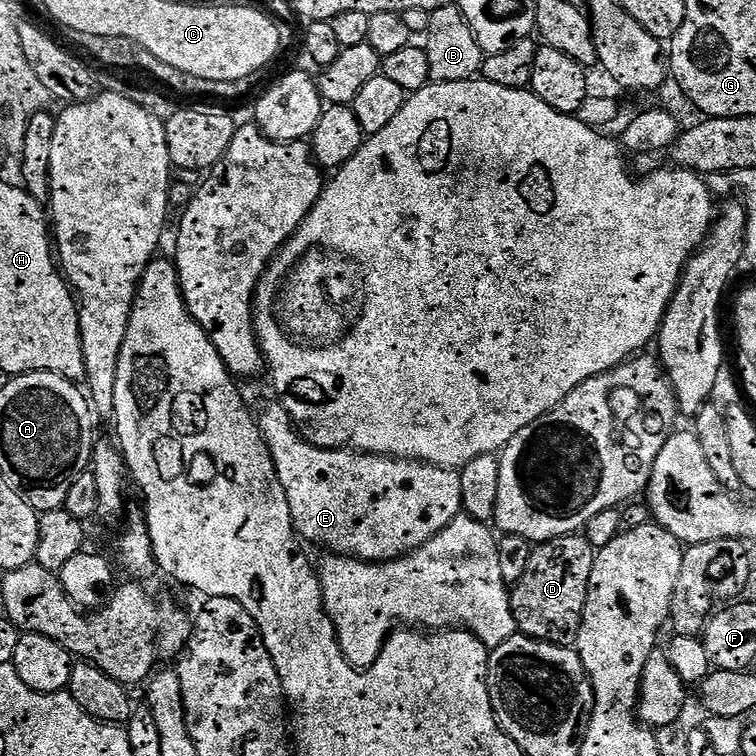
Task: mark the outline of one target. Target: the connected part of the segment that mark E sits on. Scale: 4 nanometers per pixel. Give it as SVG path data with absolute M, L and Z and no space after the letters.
M279 399L264 400L260 404L260 412L255 413L256 423L260 426L260 432L268 444L268 449L272 455L272 461L276 467L278 478L282 482L282 490L286 490L286 502L290 502L290 514L292 515L292 527L295 528L297 536L301 541L309 545L321 544L328 548L329 553L339 554L341 556L355 556L357 560L367 560L369 562L383 562L386 560L395 560L415 549L420 548L427 540L434 538L454 518L461 515L462 512L462 482L460 481L459 471L450 468L439 468L437 464L425 464L422 460L401 460L394 456L378 456L374 452L357 452L349 447L347 448L319 448L314 446L308 440L304 439L296 431L296 425L292 423L290 414L280 403Z

